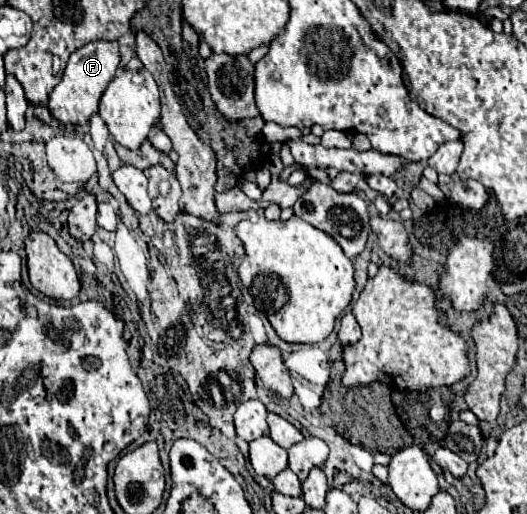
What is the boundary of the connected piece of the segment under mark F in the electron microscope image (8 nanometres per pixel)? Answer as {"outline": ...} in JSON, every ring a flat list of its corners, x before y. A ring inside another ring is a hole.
{"outline":[[92,41,80,49,76,49,68,65,64,69,62,81,54,87,50,93,48,109,50,113,60,121,60,123,76,123,84,125,92,113,98,113,100,97,106,91,108,83,114,79,116,69,120,65,120,51,118,51,118,41]]}

